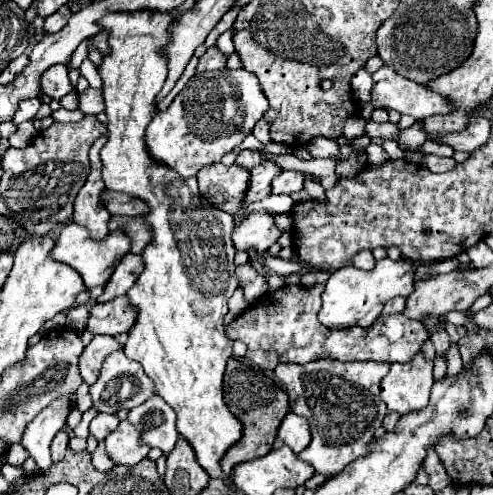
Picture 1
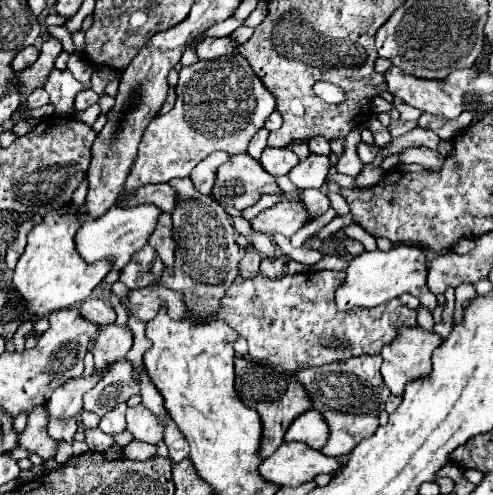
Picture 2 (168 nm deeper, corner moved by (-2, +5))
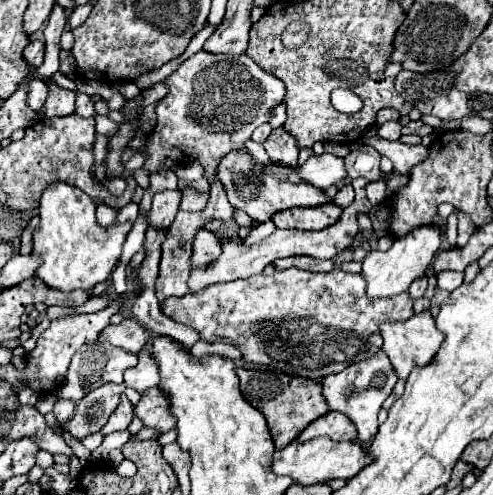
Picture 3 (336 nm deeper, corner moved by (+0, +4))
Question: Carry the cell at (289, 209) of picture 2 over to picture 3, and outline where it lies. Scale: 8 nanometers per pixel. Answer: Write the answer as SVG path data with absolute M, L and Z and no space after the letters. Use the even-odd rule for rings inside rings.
M335 203L319 205L317 209L287 209L285 213L277 213L273 223L281 229L305 229L319 231L339 221L343 209Z

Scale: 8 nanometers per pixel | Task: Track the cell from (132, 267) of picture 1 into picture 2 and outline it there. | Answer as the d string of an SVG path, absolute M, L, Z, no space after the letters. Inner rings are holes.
M143 246L139 252L135 252L131 264L127 264L121 270L119 280L127 288L145 288L159 278L161 270L163 270L163 262L159 260L159 254L153 248Z

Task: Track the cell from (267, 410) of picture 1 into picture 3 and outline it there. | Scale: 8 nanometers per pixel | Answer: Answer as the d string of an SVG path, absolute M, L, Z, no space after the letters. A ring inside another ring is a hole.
M237 369L237 375L241 379L243 397L265 415L277 449L283 449L285 445L295 441L297 435L309 423L329 413L329 405L323 397L323 387L319 381L293 377L293 375L277 373L277 371L257 371L257 369ZM281 377L287 377L287 379L281 379Z

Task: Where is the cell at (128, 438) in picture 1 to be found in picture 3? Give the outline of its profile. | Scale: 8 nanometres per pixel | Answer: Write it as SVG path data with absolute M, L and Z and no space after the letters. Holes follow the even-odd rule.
M151 387L143 393L139 405L135 405L135 415L141 417L147 427L153 427L161 433L167 433L171 427L175 427L169 397L165 397L165 393L159 387Z

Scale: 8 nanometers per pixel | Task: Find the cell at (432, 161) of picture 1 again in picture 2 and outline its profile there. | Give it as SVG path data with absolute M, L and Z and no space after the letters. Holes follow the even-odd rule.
M407 148L399 154L399 160L405 164L411 164L411 162L421 164L427 170L437 170L443 166L445 156L441 156L437 150L431 150L431 148Z

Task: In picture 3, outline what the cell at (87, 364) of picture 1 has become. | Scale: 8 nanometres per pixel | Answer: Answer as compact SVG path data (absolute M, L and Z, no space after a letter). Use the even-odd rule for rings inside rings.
M123 319L119 325L107 325L99 335L99 341L109 341L125 351L141 351L151 339L149 329L145 329L135 319Z

